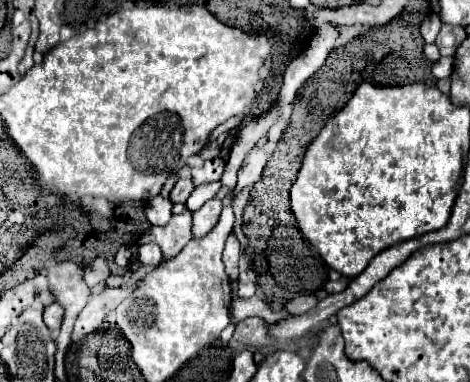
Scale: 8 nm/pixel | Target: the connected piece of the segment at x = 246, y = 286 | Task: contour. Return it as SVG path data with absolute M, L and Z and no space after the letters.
M241 272L239 274L239 290L237 290L237 296L239 298L251 298L251 296L255 296L255 290L257 290L257 286L251 280L251 276L247 272Z

